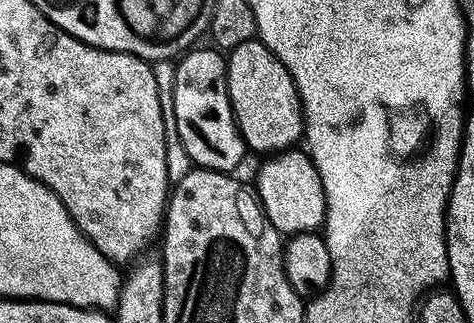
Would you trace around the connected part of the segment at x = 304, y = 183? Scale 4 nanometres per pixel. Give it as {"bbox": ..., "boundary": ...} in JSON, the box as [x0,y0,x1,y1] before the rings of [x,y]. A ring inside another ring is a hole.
{"bbox":[256,149,326,237],"boundary":[[[291,149],[263,158],[261,162],[256,194],[262,204],[262,212],[267,215],[268,221],[275,226],[279,235],[289,237],[305,231],[317,232],[326,222],[326,198],[320,173],[309,154],[302,149]]]}

